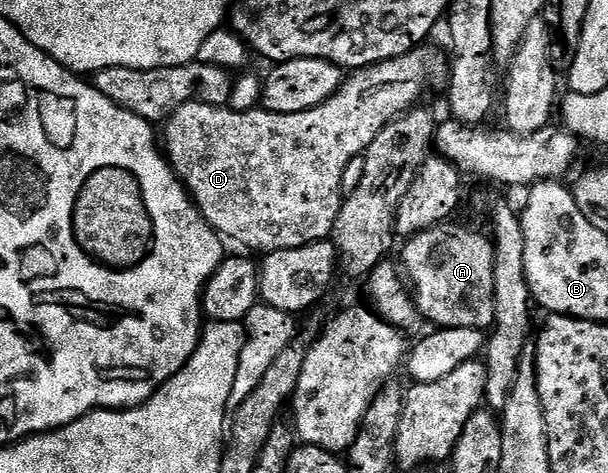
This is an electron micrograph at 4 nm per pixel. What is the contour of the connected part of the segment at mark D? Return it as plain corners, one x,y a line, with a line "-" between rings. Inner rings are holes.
423,43
410,53
400,55
396,59
381,61
375,65
369,65
363,69
353,70
343,80
342,86
324,103
312,107
308,111
299,113
270,113
268,110
255,107
253,109
235,109
233,107
223,107
221,105
205,105
199,101
189,101
187,105
182,105
176,112
170,114
164,122
166,128
166,145
164,141
164,152
166,160
178,174
182,184
186,186
191,198
196,202
199,211
204,215
204,219
222,234
223,238
239,241
242,245
247,245
250,249
262,249
266,253
275,253
281,249
297,249
299,245
311,245
313,241
325,241
331,236
333,231
333,221
341,209
344,200
342,191
342,176
349,161
354,156
363,156
366,148
376,139
377,133
392,120
401,117
402,114
409,112
423,99
422,92
426,88
438,89
447,84
450,80
450,64
447,54
446,57
438,49
433,49
430,43

